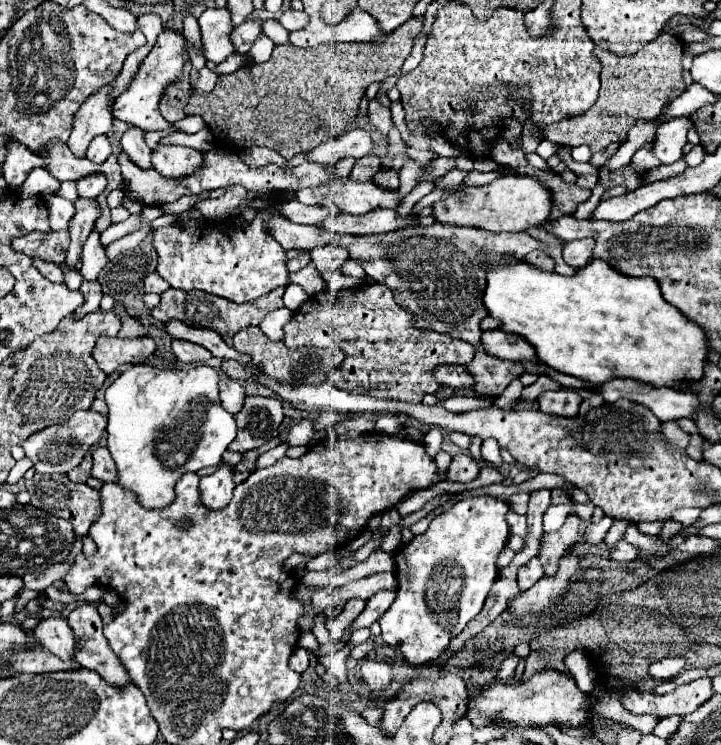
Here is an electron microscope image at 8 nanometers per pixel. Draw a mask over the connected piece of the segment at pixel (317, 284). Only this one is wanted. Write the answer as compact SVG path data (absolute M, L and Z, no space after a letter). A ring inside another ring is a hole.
M310 262L306 268L298 270L298 272L290 272L288 282L294 282L298 286L302 286L306 290L308 296L314 296L318 292L324 290L324 280L322 276L316 272L316 266Z

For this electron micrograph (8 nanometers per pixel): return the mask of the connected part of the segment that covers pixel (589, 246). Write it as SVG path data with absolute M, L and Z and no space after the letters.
M590 238L566 242L564 250L562 250L562 258L572 268L584 268L590 262L592 250L594 250L594 240L590 240Z

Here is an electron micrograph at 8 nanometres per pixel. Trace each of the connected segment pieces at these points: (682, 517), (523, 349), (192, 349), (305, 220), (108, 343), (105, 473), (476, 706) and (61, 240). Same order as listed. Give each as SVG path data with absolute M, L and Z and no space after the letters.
M680 508L680 510L674 512L674 518L680 520L682 524L686 524L686 526L688 524L696 524L698 516L700 516L700 510L698 508Z
M490 330L482 334L482 344L488 354L500 356L506 360L536 360L536 352L532 352L532 344L528 340L520 340L520 336L508 336L508 332Z
M172 340L172 354L182 364L206 364L212 358L206 348L186 340Z
M298 200L292 202L282 202L280 204L280 214L286 220L292 220L294 224L316 224L324 222L332 212L328 208L314 208L314 206L304 206Z
M150 336L144 338L100 338L92 350L92 358L98 368L112 374L120 364L140 364L144 358L156 352L156 342Z
M98 446L92 454L94 458L94 466L92 466L92 476L102 480L102 482L114 482L116 480L116 466L114 466L114 460L108 452L108 448L102 448Z
M546 670L534 674L530 680L512 678L512 682L494 682L486 690L478 692L468 702L466 716L476 728L486 726L496 720L512 720L522 728L532 728L532 724L560 724L560 726L580 726L588 720L588 700L586 694L576 686L572 676L562 676L560 672Z
M68 230L62 232L30 232L12 240L12 248L30 258L48 260L54 264L62 264L66 260L66 250L70 244Z

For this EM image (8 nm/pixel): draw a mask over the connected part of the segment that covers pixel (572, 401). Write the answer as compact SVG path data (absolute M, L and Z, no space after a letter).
M560 388L556 392L542 392L538 396L538 404L542 412L554 416L566 416L566 418L578 414L580 402L582 396L576 390L568 390L568 388Z

